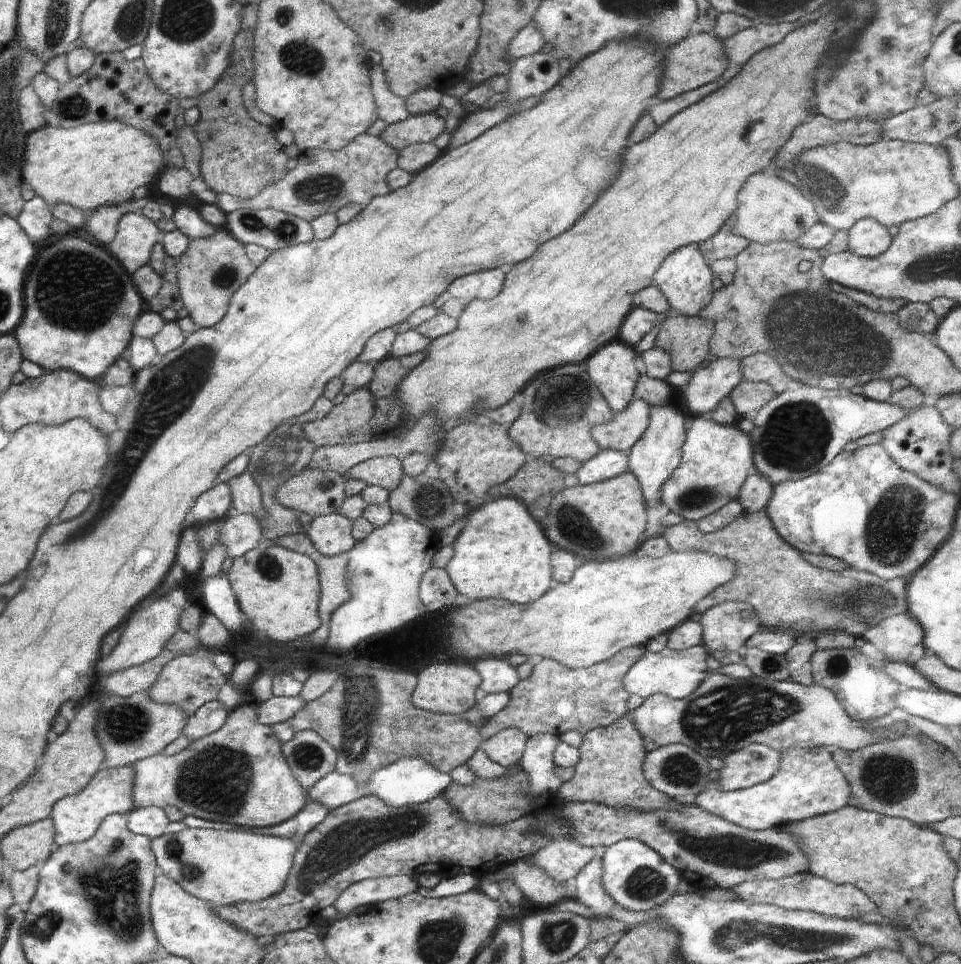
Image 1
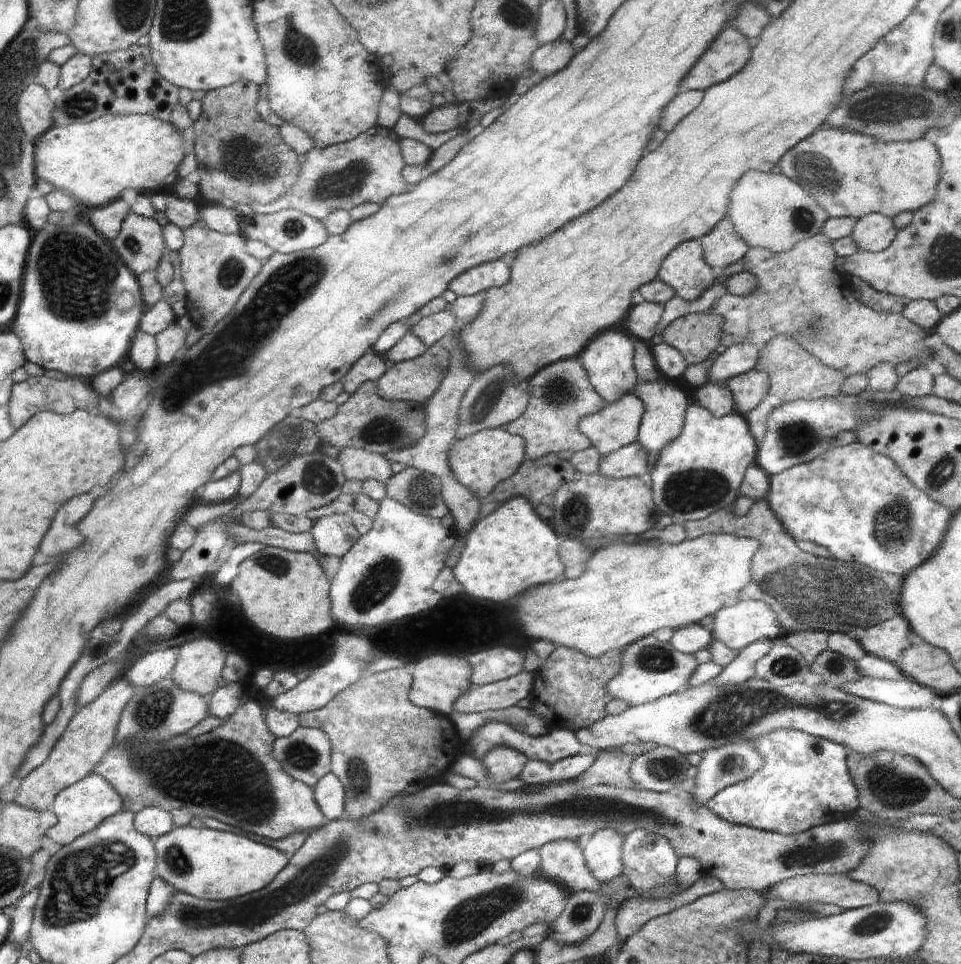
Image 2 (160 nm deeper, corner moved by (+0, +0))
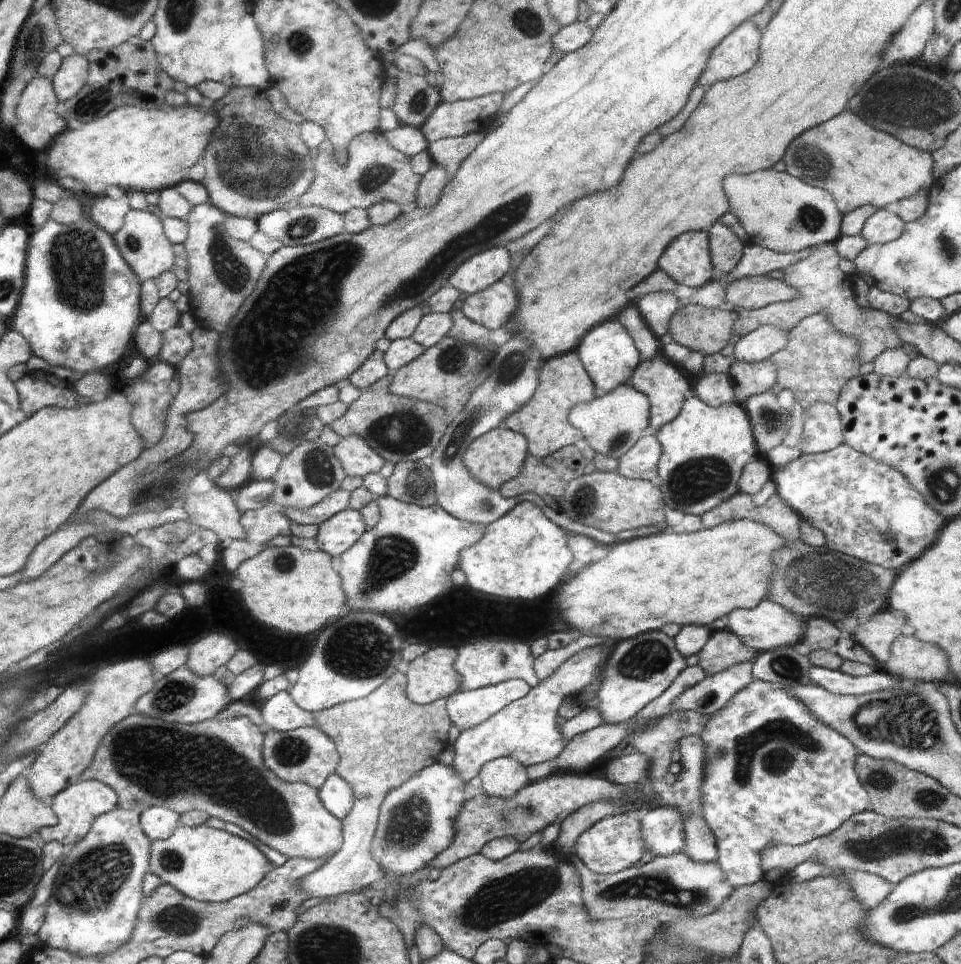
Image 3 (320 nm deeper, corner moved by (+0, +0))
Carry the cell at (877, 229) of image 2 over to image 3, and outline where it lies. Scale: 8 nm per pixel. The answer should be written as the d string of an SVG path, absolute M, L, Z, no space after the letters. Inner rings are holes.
M878 209L863 224L860 235L866 239L869 244L884 244L896 240L903 231L905 222L892 212L885 209Z

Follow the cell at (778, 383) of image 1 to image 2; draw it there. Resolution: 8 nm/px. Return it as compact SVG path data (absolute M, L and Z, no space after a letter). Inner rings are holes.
M776 336L760 350L754 370L764 372L769 377L771 386L768 393L776 395L783 403L838 396L842 393L842 385L847 379L838 370L826 368L815 358L808 356L808 352L794 338L786 338L786 336Z

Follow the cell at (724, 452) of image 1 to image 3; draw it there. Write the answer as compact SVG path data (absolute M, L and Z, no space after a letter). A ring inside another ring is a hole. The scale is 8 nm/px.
M692 394L673 421L652 433L662 447L657 468L661 495L666 506L685 514L703 515L736 494L743 468L757 453L749 418L734 401L713 407Z

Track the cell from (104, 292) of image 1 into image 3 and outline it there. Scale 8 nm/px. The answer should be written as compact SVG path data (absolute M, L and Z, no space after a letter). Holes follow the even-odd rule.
M90 217L85 218L86 222L78 220L69 225L58 224L58 221L48 219L40 230L35 231L28 250L26 296L21 296L19 307L14 312L14 323L11 324L11 329L18 331L18 334L21 334L28 341L34 355L44 358L51 366L64 366L64 368L81 372L81 374L104 370L122 358L122 354L126 352L126 346L132 340L132 332L137 330L140 325L141 305L140 282L136 278L136 273L130 268L130 264L124 259L121 252L118 252L116 244L114 244L115 240L112 240L101 226L92 222Z

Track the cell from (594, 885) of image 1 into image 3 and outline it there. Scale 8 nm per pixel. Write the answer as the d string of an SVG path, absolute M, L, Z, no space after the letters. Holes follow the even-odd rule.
M624 812L596 821L596 824L589 826L580 834L573 846L573 852L576 856L593 873L601 875L613 875L628 867L638 865L642 856L646 854L646 850L641 820Z

